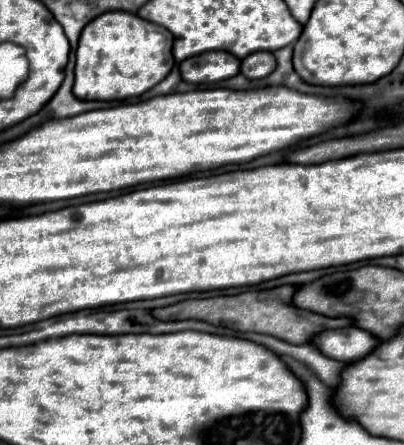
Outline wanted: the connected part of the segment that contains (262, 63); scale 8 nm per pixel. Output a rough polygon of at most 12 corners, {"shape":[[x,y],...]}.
{"shape":[[253,52],[241,60],[241,74],[259,80],[275,70],[271,52]]}

